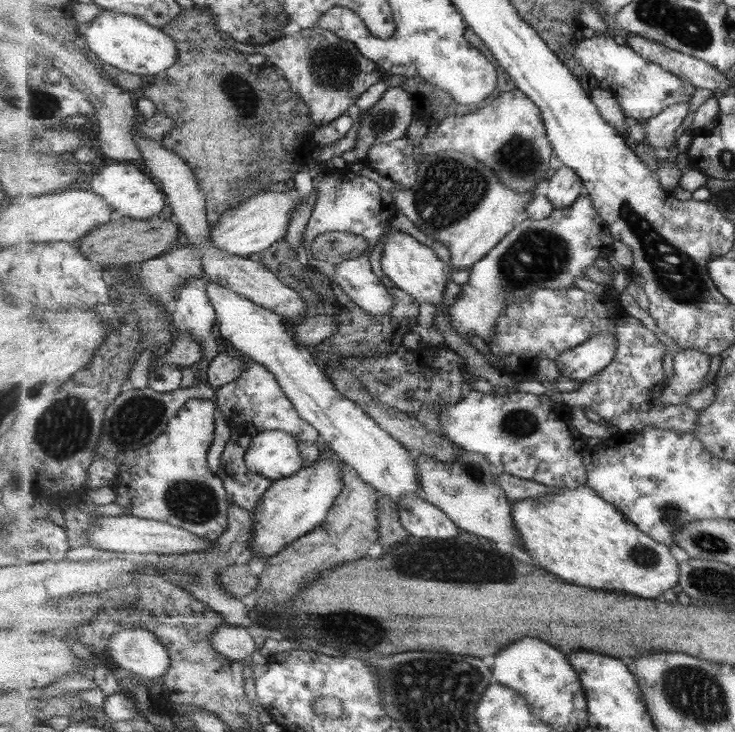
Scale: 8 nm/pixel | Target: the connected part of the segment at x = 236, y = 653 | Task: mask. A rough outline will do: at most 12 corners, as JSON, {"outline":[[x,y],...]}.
{"outline":[[224,625],[214,632],[221,654],[245,662],[257,652],[247,627]]}

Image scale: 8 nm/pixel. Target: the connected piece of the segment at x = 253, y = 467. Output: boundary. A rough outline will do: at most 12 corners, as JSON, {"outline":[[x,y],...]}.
{"outline":[[266,430],[246,449],[248,469],[269,480],[307,465],[300,440]]}

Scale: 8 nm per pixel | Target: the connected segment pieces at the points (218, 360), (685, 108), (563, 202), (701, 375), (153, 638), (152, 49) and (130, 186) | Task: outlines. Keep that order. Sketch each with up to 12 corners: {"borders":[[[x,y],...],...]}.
{"borders":[[[221,352],[205,368],[214,389],[237,380],[246,369],[243,357]],[[678,102],[645,122],[645,142],[670,150],[689,116]],[[563,164],[548,180],[555,208],[573,206],[586,186]],[[694,349],[673,356],[664,400],[681,404],[706,386],[712,356]],[[150,630],[114,632],[105,650],[146,681],[165,676],[168,647]],[[104,10],[79,36],[125,72],[161,76],[176,40],[135,15]],[[108,161],[86,186],[116,217],[161,215],[166,192],[137,164]]]}

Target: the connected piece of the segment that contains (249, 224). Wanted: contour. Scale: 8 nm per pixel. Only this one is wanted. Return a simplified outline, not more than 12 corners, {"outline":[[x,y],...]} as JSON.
{"outline":[[254,195],[223,214],[211,241],[233,256],[289,234],[299,197]]}

